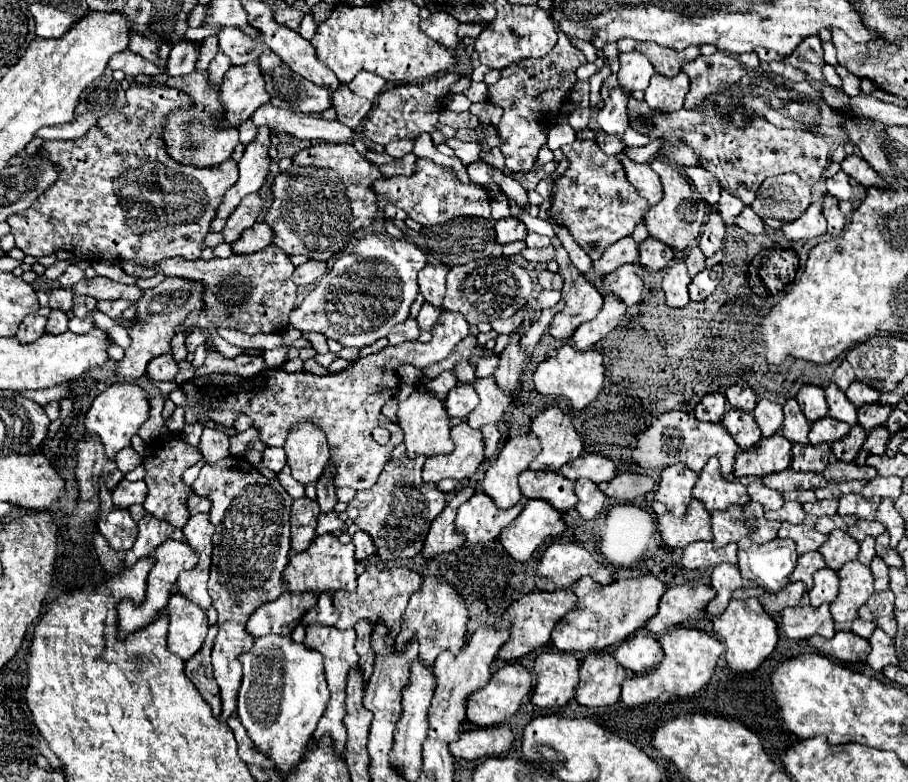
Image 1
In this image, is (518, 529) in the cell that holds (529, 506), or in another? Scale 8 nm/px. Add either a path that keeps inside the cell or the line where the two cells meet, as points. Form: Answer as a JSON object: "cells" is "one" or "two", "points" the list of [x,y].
{"cells":"one","points":[[526,518]]}

